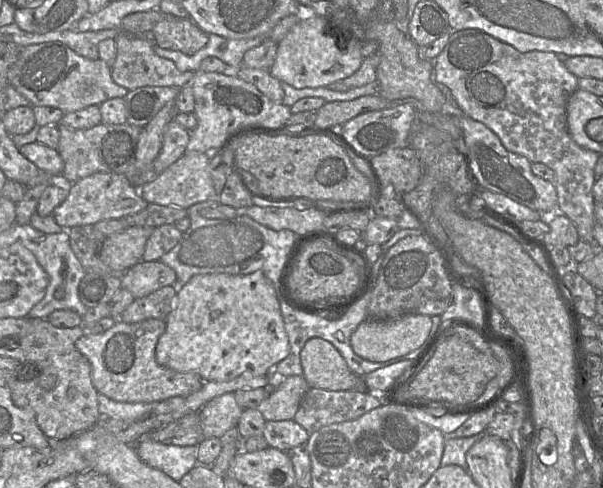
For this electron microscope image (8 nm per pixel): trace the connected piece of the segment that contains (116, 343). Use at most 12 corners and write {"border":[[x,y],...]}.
{"border":[[117,320],[75,345],[97,391],[160,402],[206,381],[158,364],[164,320]]}

